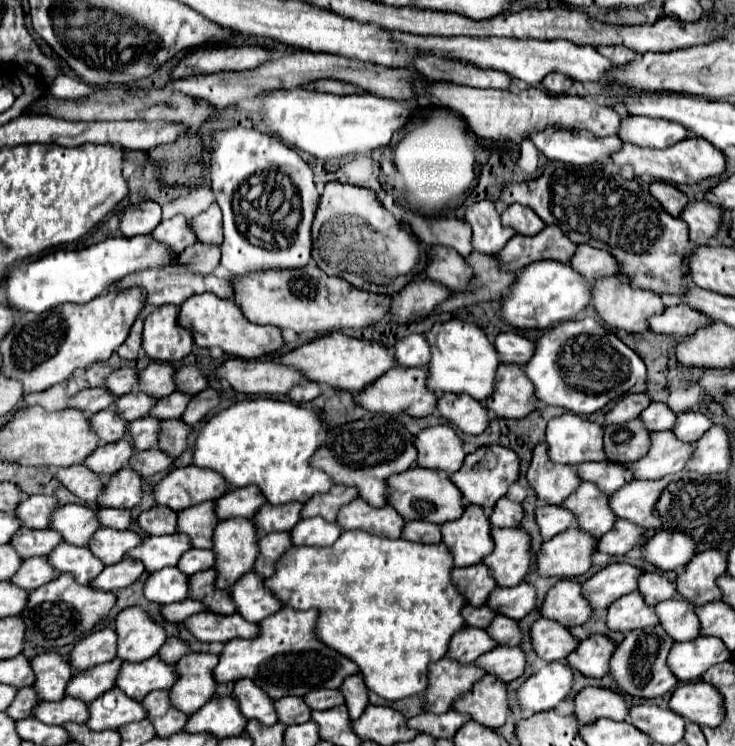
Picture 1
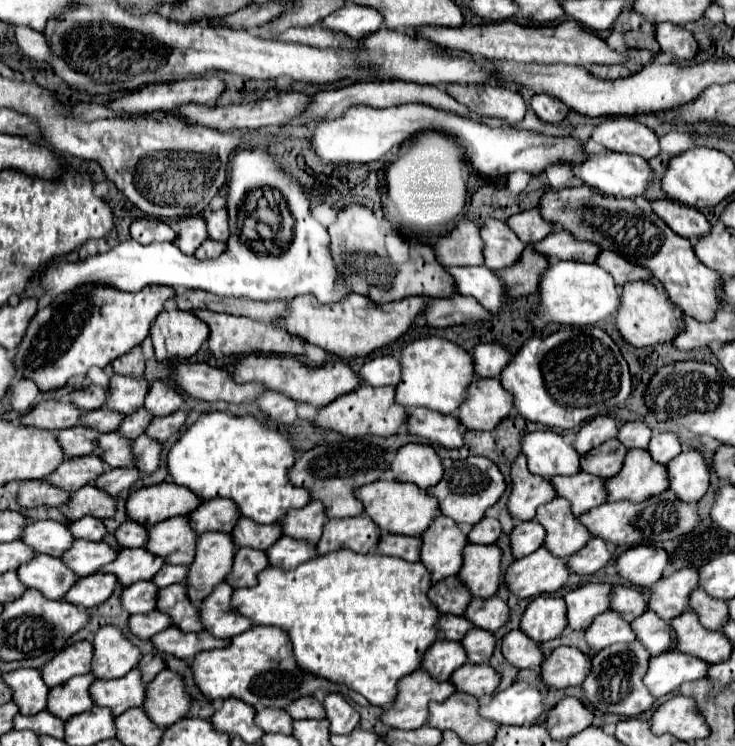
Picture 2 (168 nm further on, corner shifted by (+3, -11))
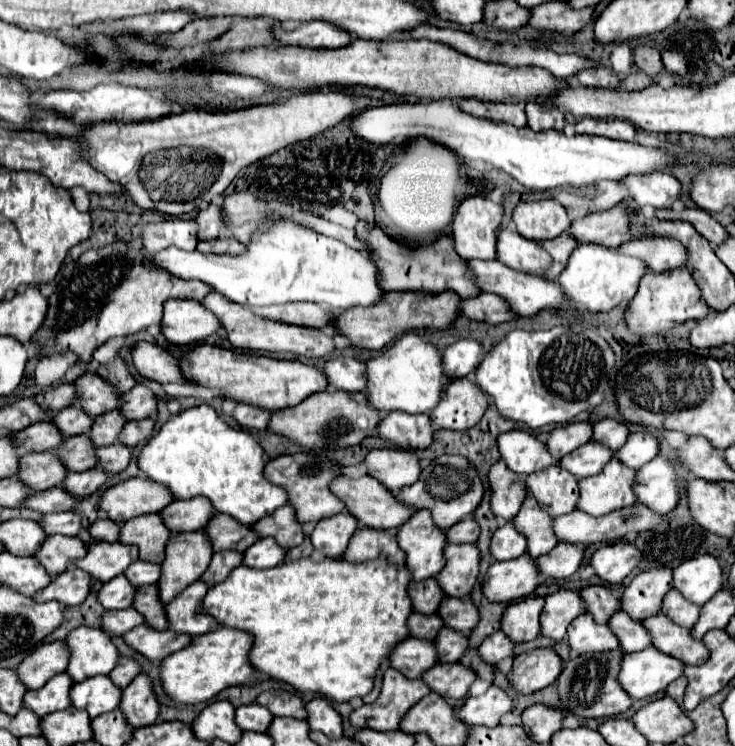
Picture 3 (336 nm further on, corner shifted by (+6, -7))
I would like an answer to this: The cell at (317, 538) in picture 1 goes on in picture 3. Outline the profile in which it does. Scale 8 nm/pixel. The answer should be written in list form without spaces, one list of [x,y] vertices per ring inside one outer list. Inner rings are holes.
[[[265,537],[245,551],[243,563],[255,569],[271,569],[281,565],[285,561],[285,555],[287,555],[287,549],[283,549],[271,537]]]

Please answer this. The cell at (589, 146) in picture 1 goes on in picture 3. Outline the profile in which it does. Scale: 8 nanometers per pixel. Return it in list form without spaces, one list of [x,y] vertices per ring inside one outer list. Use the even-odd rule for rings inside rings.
[[[665,171],[627,175],[619,183],[629,189],[629,199],[637,201],[639,207],[671,207],[681,193],[681,183]]]

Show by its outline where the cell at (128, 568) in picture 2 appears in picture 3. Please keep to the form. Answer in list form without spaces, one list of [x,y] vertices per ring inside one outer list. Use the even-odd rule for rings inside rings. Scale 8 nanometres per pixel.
[[[101,541],[93,543],[89,547],[89,555],[85,555],[85,559],[79,559],[75,565],[93,575],[97,581],[107,583],[109,579],[123,575],[135,561],[139,561],[139,551],[135,545]]]

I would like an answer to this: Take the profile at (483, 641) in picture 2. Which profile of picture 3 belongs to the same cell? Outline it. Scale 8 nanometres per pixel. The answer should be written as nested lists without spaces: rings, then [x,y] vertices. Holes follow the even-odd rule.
[[[443,627],[439,631],[435,643],[437,643],[439,655],[441,655],[441,663],[457,663],[469,649],[469,637],[451,627]]]

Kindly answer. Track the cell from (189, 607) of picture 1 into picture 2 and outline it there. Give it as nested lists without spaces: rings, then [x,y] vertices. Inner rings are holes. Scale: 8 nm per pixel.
[[[152,611],[144,615],[130,615],[128,619],[128,631],[134,633],[138,639],[150,639],[158,631],[164,631],[166,627],[170,627],[170,617],[160,611]]]

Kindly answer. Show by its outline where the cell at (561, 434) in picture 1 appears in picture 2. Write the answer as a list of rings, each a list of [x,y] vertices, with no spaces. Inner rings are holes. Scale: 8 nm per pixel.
[[[534,431],[524,435],[522,455],[526,455],[528,471],[542,475],[544,479],[554,475],[576,475],[580,471],[580,455],[554,431]]]

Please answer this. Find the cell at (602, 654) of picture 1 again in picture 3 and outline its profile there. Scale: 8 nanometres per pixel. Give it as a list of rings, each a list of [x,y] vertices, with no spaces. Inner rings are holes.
[[[533,649],[515,657],[513,669],[507,677],[517,691],[535,693],[553,685],[563,667],[563,659],[555,649]]]

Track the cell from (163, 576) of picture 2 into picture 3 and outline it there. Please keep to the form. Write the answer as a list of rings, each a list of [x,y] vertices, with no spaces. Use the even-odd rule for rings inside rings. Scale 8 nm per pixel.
[[[137,561],[137,563],[133,563],[133,567],[129,567],[129,571],[125,571],[125,575],[135,587],[151,585],[161,579],[161,565]]]

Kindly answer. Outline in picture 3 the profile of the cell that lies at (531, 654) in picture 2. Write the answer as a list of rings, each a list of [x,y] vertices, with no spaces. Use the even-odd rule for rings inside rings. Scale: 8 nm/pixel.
[[[497,631],[497,633],[489,635],[489,637],[481,643],[479,655],[481,655],[487,663],[493,663],[493,665],[495,665],[495,663],[499,663],[499,661],[503,661],[503,659],[513,659],[513,657],[515,657],[513,649],[515,649],[515,643],[513,643],[503,631]]]

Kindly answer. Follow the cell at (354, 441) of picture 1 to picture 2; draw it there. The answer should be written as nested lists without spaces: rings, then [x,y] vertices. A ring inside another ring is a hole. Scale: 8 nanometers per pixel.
[[[344,439],[338,443],[318,445],[302,453],[302,457],[298,457],[296,463],[292,465],[290,483],[296,487],[308,489],[310,499],[322,501],[328,511],[328,519],[352,517],[352,515],[362,515],[364,511],[362,503],[354,497],[354,489],[380,479],[384,471],[388,471],[388,463],[380,447],[364,445],[364,441]]]

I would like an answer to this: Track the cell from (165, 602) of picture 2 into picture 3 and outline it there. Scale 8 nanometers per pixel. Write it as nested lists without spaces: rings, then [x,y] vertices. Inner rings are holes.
[[[157,585],[139,587],[133,607],[145,617],[149,627],[159,629],[159,631],[169,627],[169,619],[167,619],[167,613],[165,613],[165,605],[159,599],[159,587]]]

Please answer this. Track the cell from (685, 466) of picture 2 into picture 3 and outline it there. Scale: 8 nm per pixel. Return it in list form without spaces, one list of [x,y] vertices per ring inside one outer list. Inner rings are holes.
[[[665,457],[649,461],[637,473],[637,501],[645,503],[649,509],[667,515],[677,507],[681,495],[679,477],[673,463]]]

